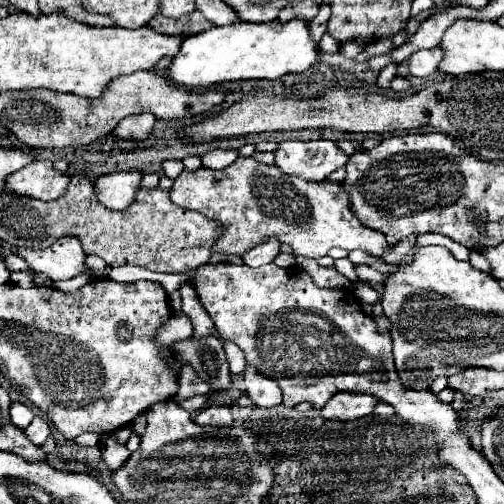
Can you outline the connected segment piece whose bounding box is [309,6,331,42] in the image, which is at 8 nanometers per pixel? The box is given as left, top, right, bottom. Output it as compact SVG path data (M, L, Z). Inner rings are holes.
M321 6L319 8L319 14L309 22L309 28L311 28L311 38L315 40L315 42L319 42L321 40L321 36L325 34L325 30L327 30L327 20L329 20L329 6Z

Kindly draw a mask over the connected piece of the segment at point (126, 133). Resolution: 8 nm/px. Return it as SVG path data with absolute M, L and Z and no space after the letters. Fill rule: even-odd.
M143 112L143 114L131 114L127 118L123 118L117 128L113 130L117 136L125 138L125 140L145 140L151 132L155 124L155 116L151 116L149 112Z

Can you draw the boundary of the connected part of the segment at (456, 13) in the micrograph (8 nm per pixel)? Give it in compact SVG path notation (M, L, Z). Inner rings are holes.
M451 6L449 10L437 12L433 16L429 16L417 30L417 34L405 42L403 46L395 48L391 54L383 54L383 56L375 56L369 60L371 70L379 72L383 66L387 66L389 62L403 62L407 60L413 52L421 50L421 48L431 48L431 46L439 46L447 26L455 20L455 18L477 18L483 20L483 10L475 10L471 6Z

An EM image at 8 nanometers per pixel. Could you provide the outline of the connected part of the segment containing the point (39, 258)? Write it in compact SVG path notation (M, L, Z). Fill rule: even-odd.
M61 236L49 248L15 248L33 272L47 274L51 280L69 280L87 272L85 252L77 238Z

